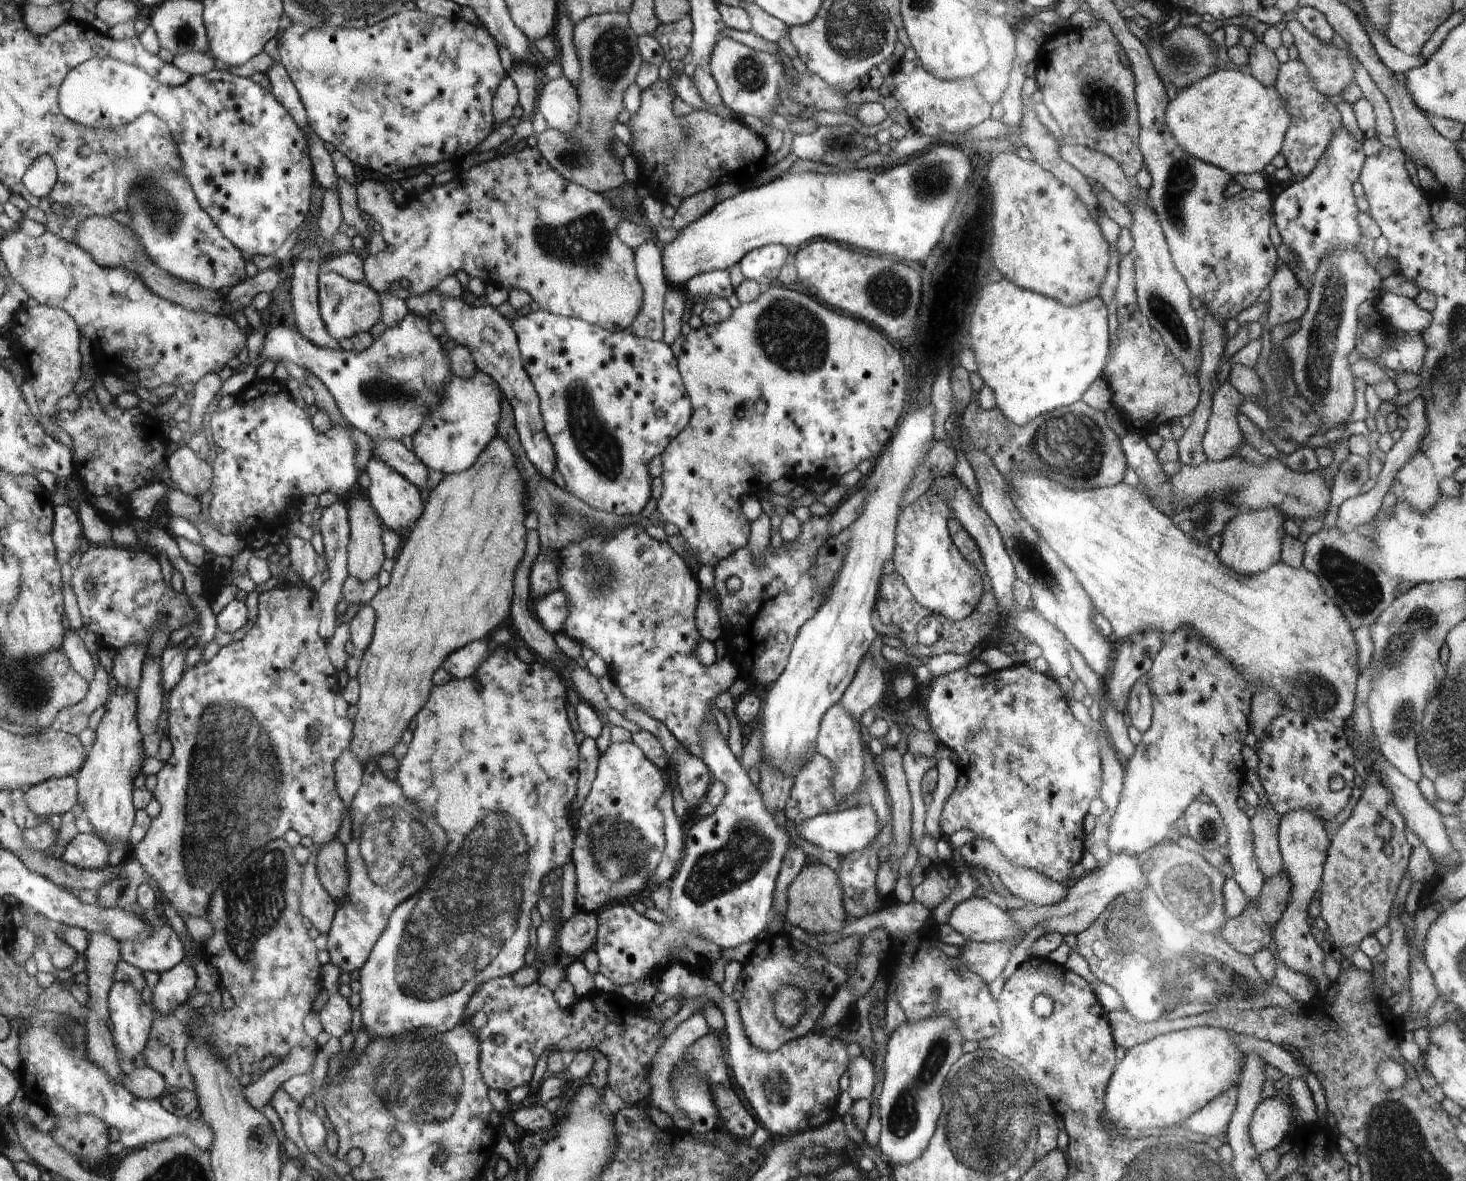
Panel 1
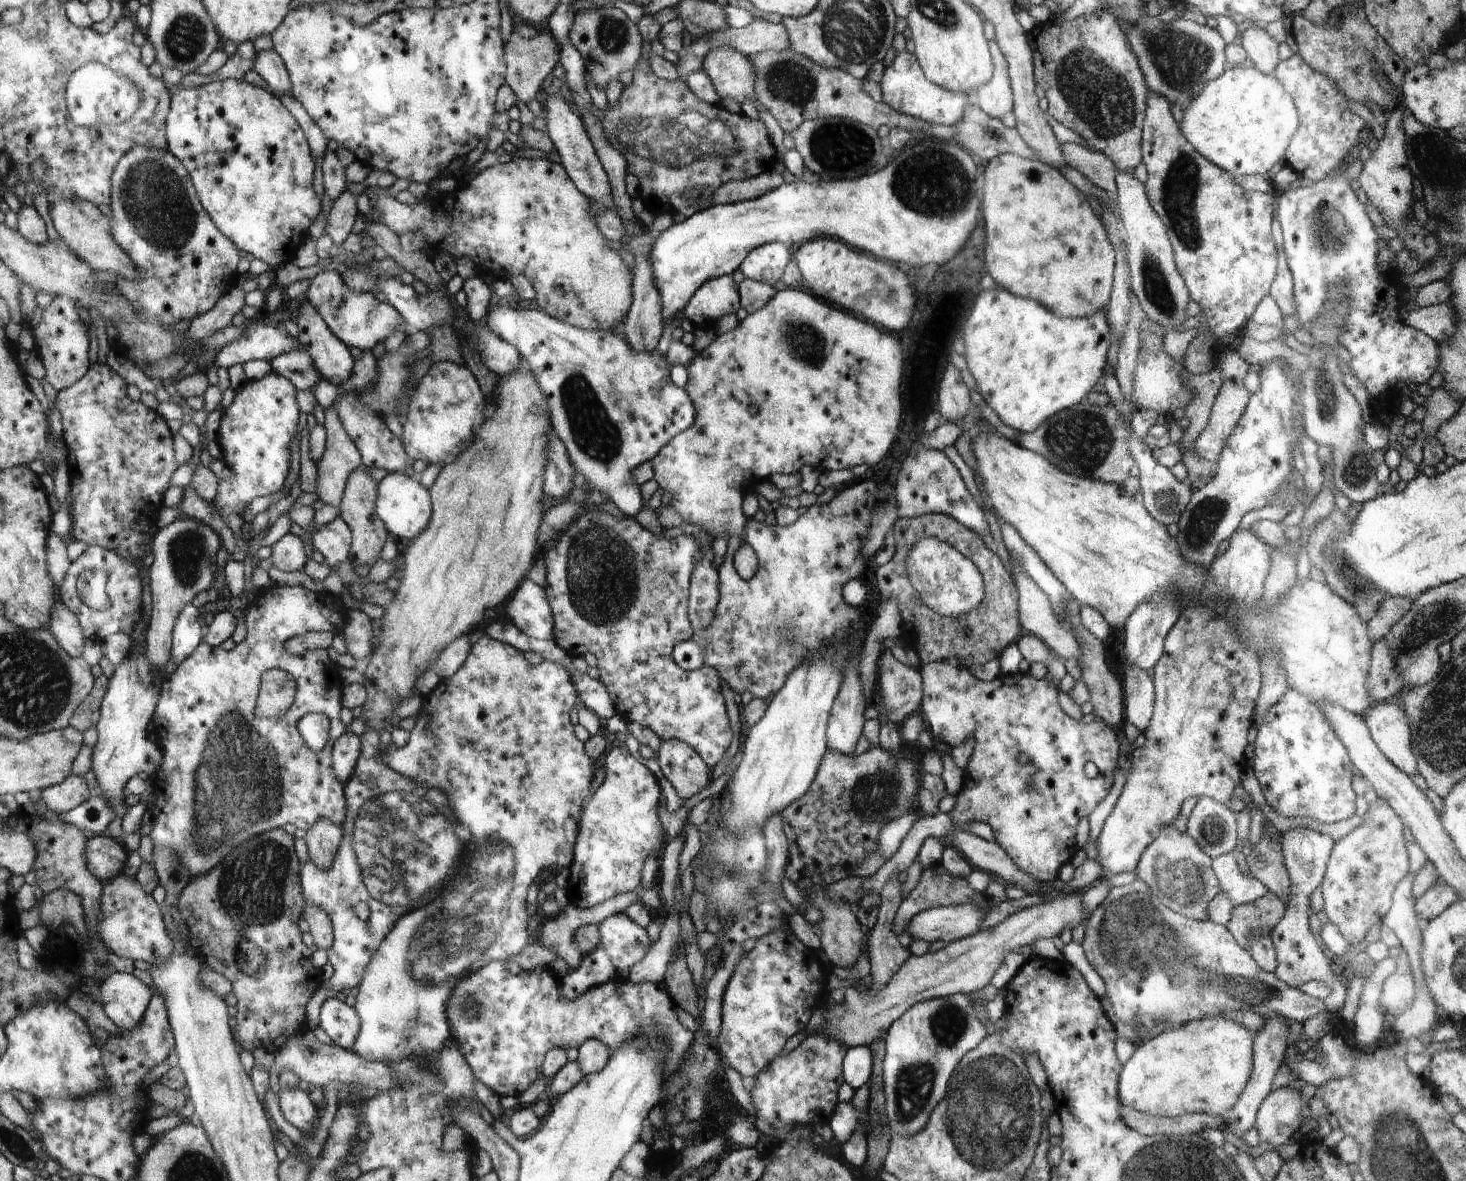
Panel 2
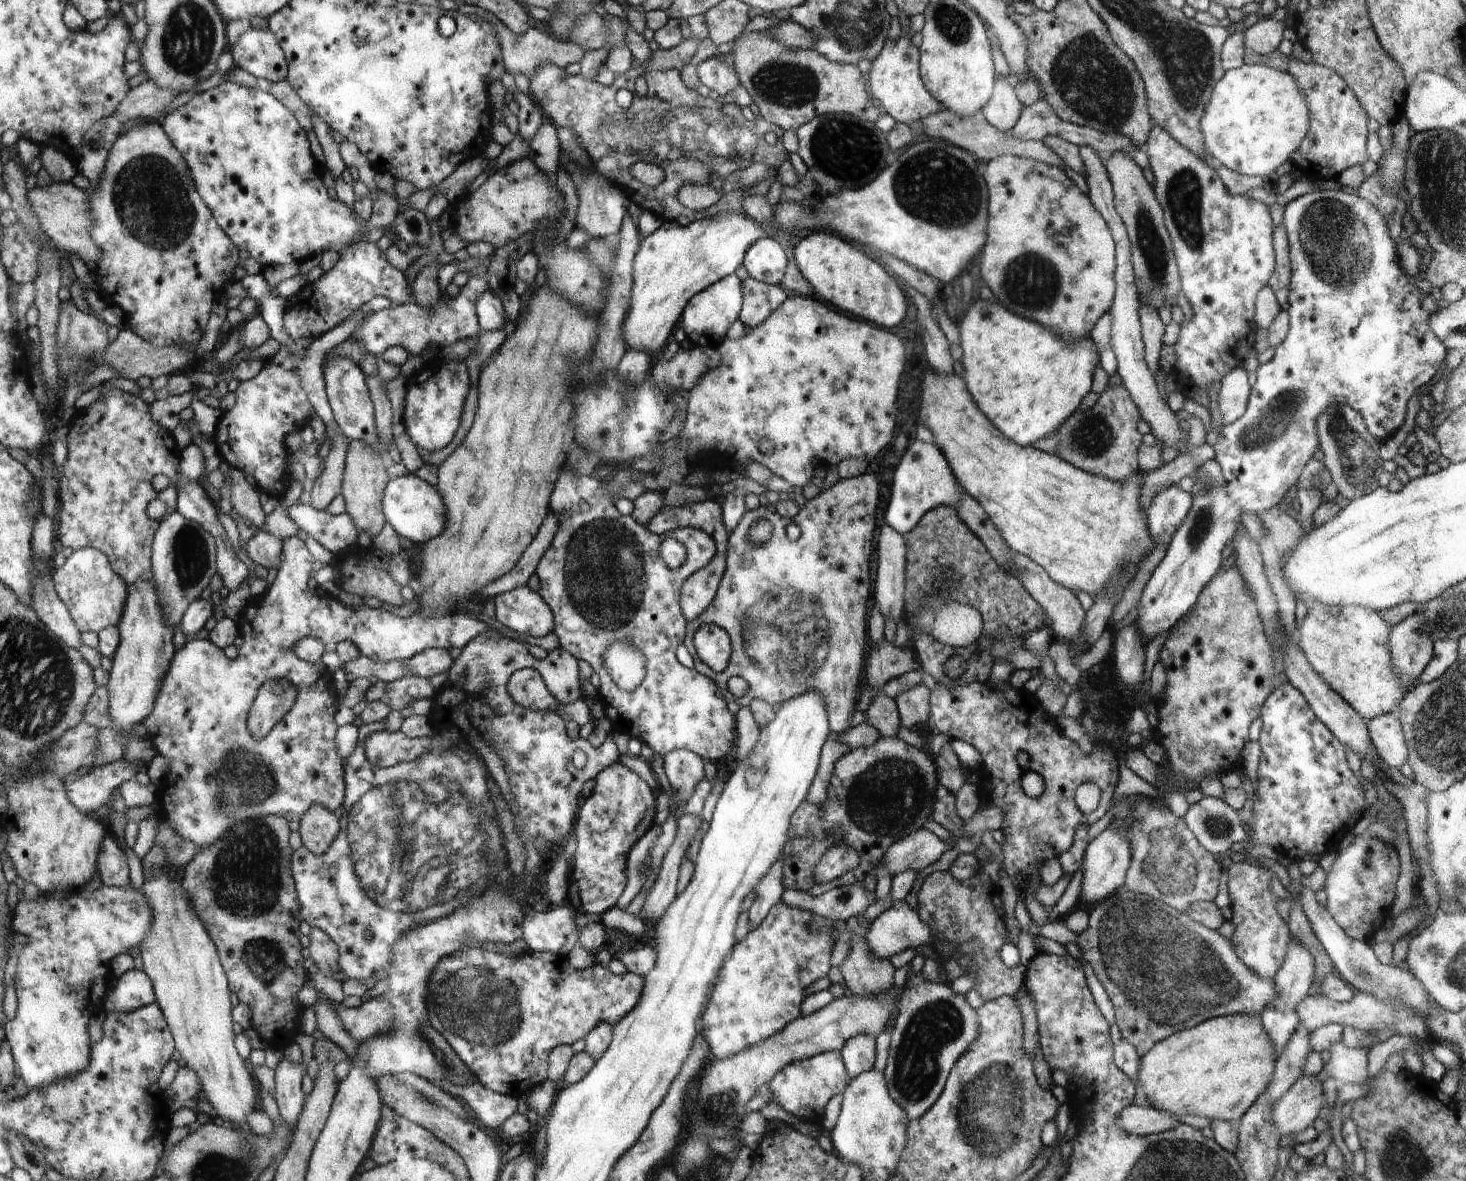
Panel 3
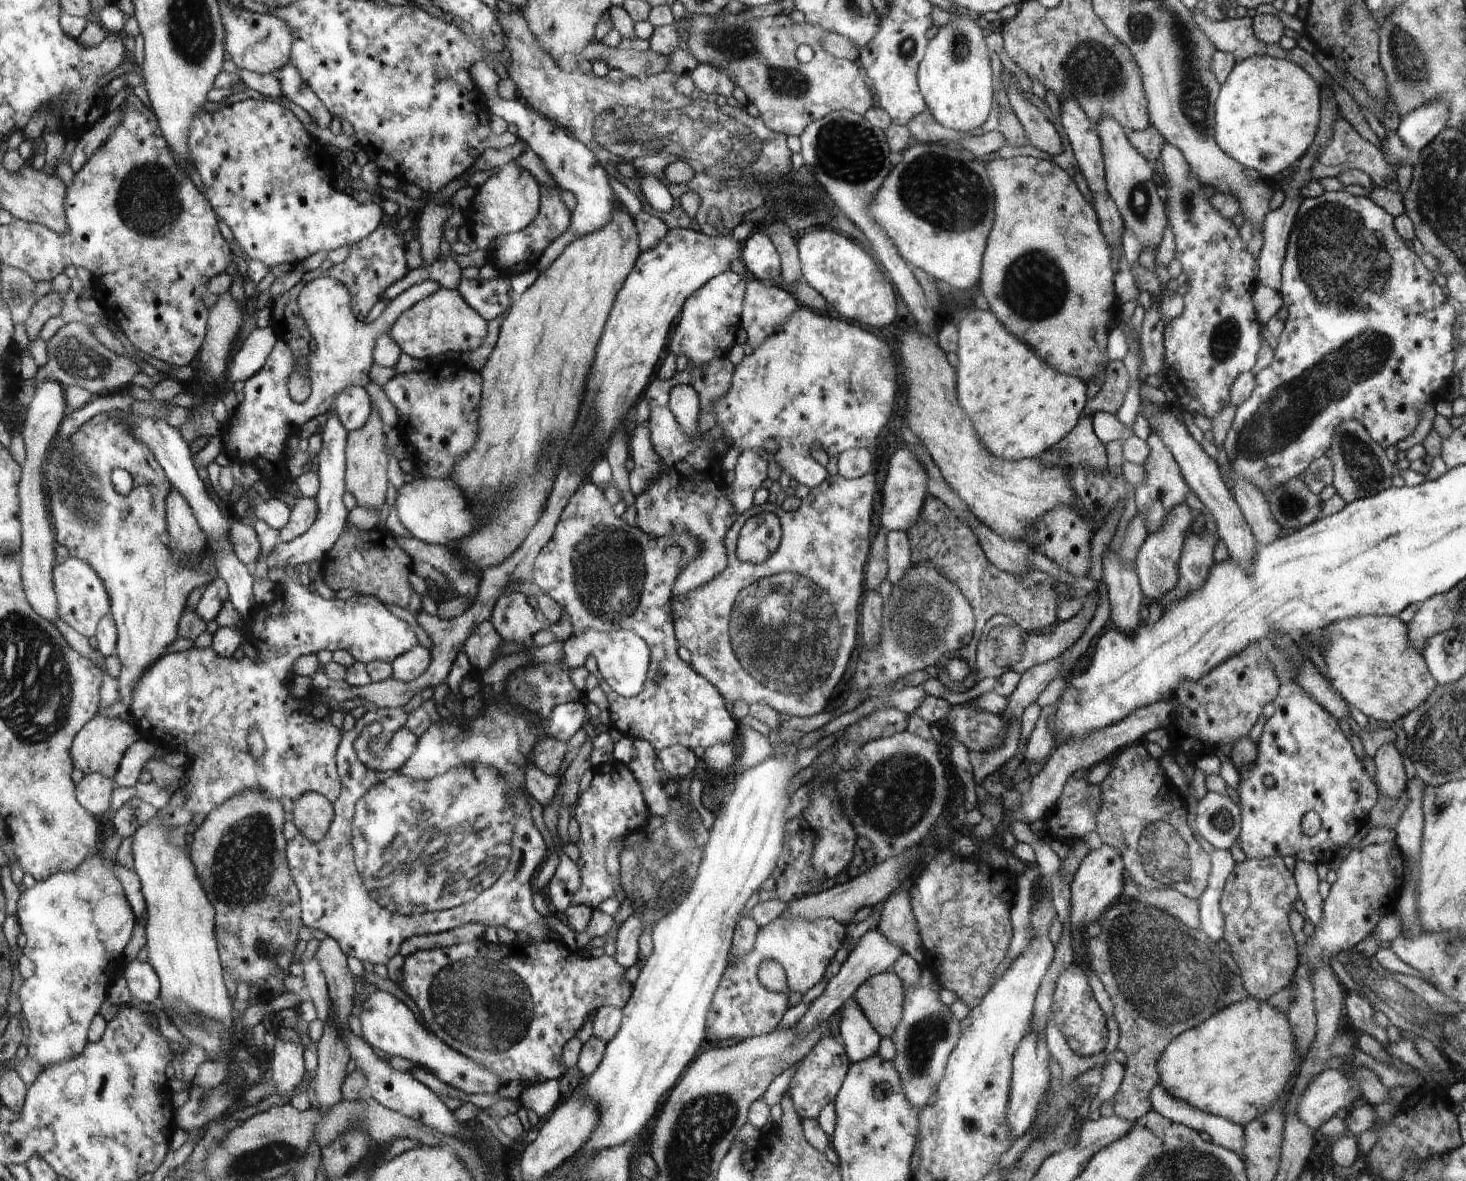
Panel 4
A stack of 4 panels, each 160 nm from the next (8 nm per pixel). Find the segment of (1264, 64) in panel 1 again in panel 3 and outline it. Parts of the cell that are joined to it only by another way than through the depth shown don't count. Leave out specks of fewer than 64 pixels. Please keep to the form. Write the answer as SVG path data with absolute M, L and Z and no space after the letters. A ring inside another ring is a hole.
M1273 17L1260 19L1256 24L1247 28L1243 34L1245 45L1260 54L1271 54L1277 51L1282 42L1282 32L1286 28L1285 22Z

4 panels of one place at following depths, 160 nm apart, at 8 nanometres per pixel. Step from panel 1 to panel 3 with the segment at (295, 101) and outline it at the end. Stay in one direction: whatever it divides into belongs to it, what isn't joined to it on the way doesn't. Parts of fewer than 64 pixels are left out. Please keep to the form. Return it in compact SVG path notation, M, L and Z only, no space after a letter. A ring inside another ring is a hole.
M250 27L236 40L230 52L236 66L257 79L275 83L287 77L288 60L270 29Z

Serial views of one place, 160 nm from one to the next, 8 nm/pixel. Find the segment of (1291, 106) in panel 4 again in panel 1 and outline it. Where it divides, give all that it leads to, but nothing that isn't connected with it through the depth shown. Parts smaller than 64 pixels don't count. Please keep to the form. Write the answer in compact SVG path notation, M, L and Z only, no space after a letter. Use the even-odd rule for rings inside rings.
M1216 68L1212 74L1179 92L1180 94L1169 101L1166 107L1166 125L1182 150L1190 156L1224 169L1233 176L1238 173L1264 174L1266 165L1283 149L1285 134L1291 125L1291 114L1285 98L1282 98L1275 85L1266 86L1249 73Z

